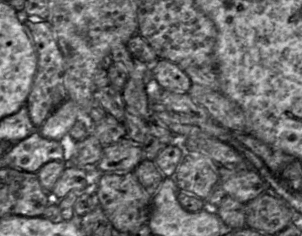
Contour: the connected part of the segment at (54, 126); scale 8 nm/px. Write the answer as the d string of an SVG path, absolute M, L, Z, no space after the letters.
M70 99L64 100L38 128L41 136L61 141L79 120L79 106Z

